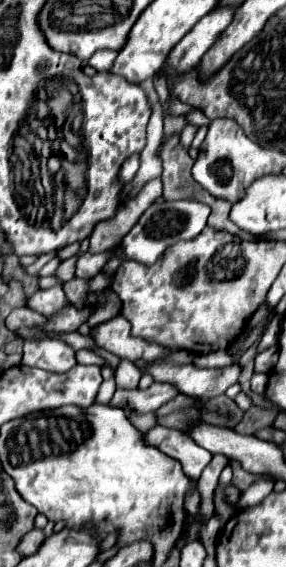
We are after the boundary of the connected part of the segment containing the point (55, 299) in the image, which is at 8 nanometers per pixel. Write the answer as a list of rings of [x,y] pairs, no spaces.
[[[57,285],[57,289],[45,289],[45,291],[31,295],[27,299],[27,305],[47,317],[53,317],[53,315],[57,315],[57,311],[61,311],[65,305],[69,305],[69,301],[65,297],[63,287]]]

